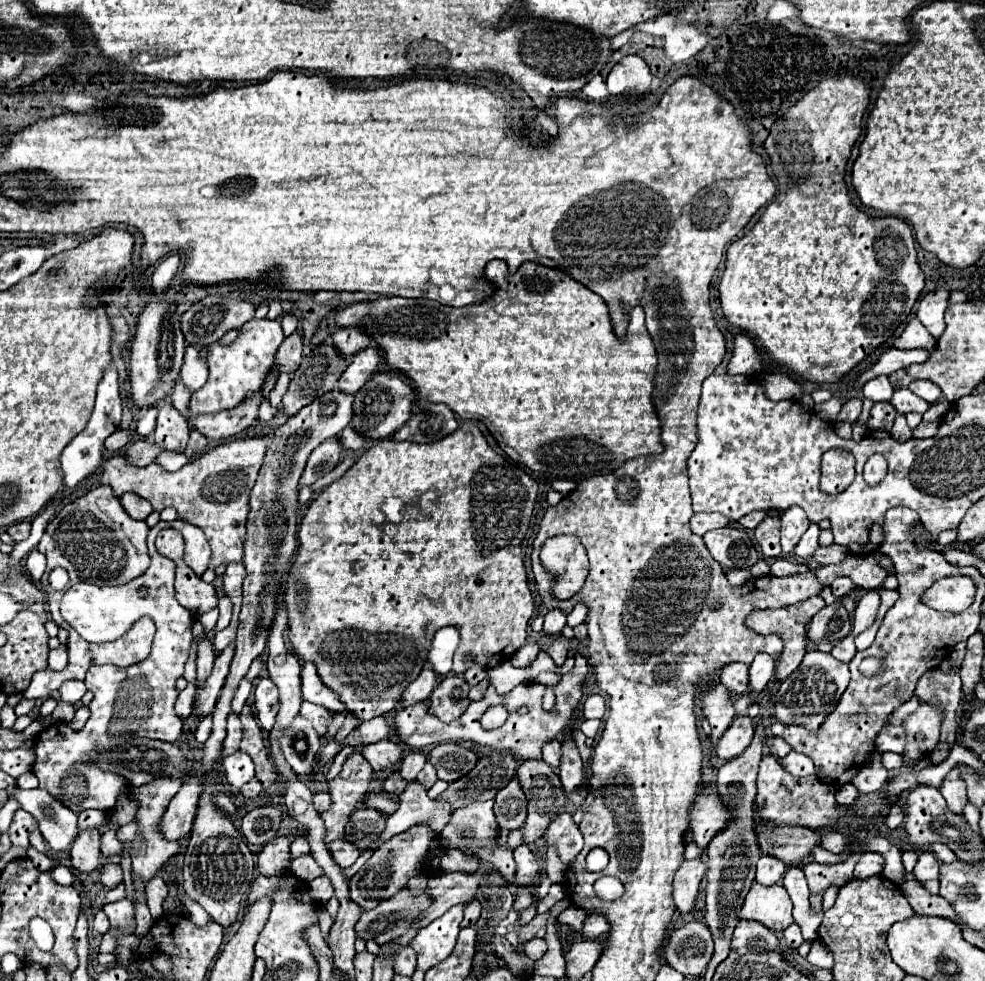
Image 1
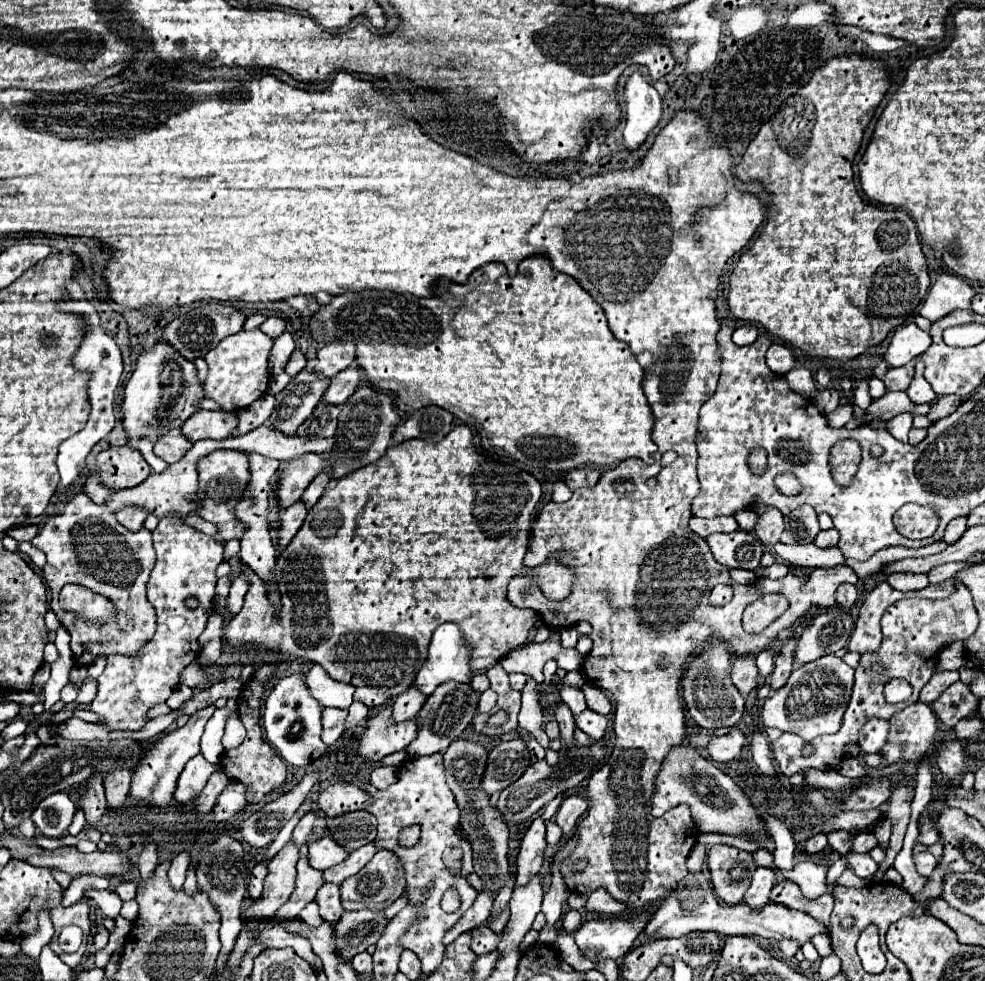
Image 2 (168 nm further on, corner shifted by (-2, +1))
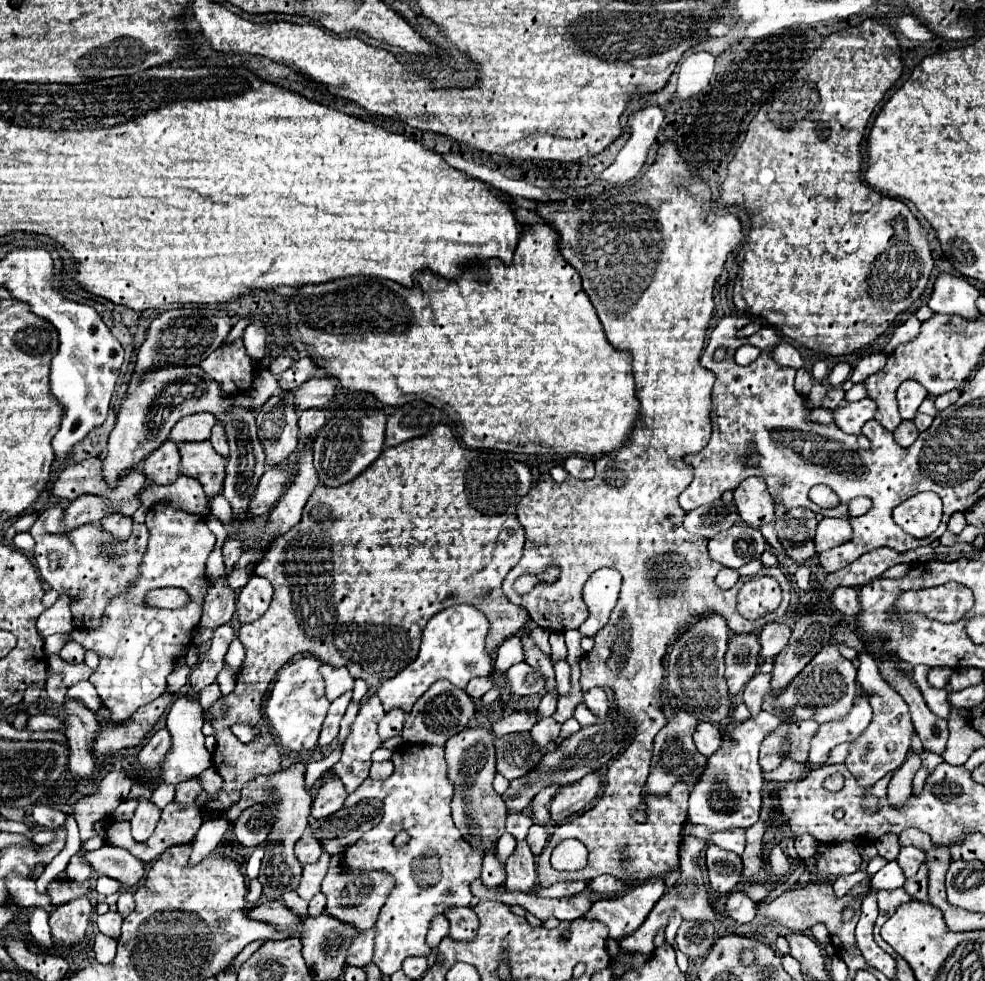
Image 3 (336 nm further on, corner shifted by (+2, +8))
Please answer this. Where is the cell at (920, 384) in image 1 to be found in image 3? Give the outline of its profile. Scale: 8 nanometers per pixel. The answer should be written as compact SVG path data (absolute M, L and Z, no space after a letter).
M907 380L899 386L897 390L897 402L899 402L899 414L903 420L913 420L917 414L917 408L921 406L921 402L927 398L927 390L923 390L923 386L919 386L919 382L915 380Z

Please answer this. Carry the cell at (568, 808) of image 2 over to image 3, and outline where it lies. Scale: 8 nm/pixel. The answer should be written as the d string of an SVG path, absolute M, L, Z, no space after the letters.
M591 772L573 784L561 786L549 804L551 820L561 822L577 812L583 812L589 806L589 802L599 796L599 792L601 792L601 776L597 772Z

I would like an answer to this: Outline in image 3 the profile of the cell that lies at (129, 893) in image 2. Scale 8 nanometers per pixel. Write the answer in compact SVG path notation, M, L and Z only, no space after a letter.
M131 890L121 892L119 902L117 902L117 912L119 912L121 916L129 916L129 914L133 912L133 908L135 908L135 902L133 902L133 892L131 892Z

